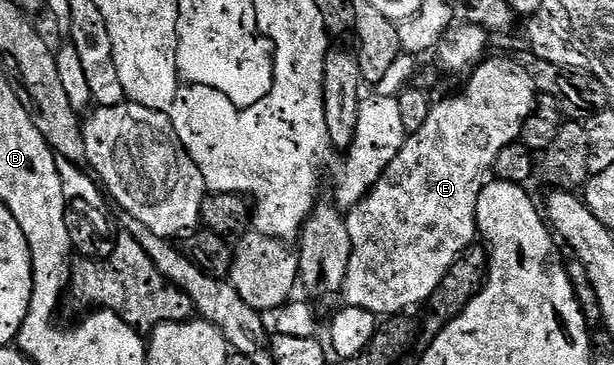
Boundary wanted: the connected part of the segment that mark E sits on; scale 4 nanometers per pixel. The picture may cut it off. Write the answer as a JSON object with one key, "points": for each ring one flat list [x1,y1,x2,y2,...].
{"points":[[488,57,468,75,467,81,469,83,466,84,465,91,462,94,457,94,454,98,445,98,442,102,434,101,423,128,419,128,419,132,406,137,399,154,395,156,395,160,392,160,390,166,383,172,381,179,374,184,372,190,356,206,348,211,347,221,351,232,351,256,347,268,347,280,343,287,344,305,358,306,378,316,401,316,409,312,412,306,424,307,430,296,435,292,435,288,439,288,443,276,447,276,451,264,455,264,455,260,460,254,465,253,478,241,477,205,479,204,479,192,484,188,487,175,492,171,499,152,503,152,503,148,507,148,512,142,520,139,523,124,527,120,527,116,531,116,531,112,537,104,539,91,533,85,532,76,525,71,524,66,518,64,514,59,513,62,509,58]]}

